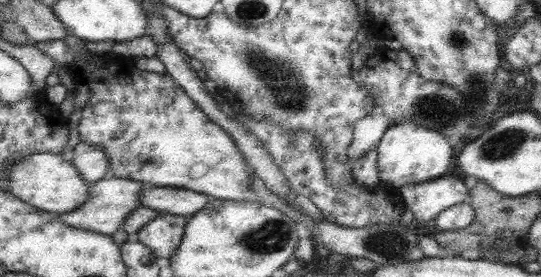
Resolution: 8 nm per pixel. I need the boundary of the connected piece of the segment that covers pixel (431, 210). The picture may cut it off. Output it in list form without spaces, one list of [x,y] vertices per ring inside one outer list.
[[[439,177],[429,183],[403,185],[397,191],[405,209],[413,213],[413,219],[425,223],[443,213],[443,209],[465,203],[469,197],[469,189],[465,189],[463,181],[455,177]]]

